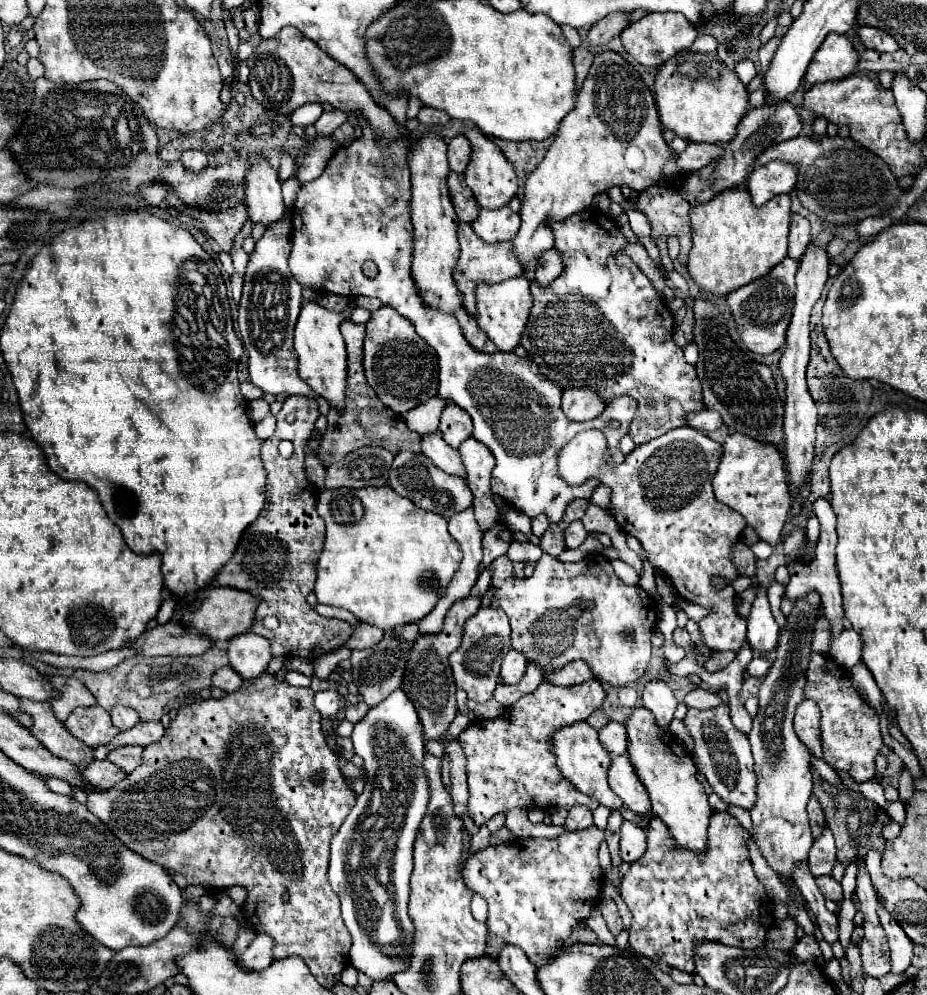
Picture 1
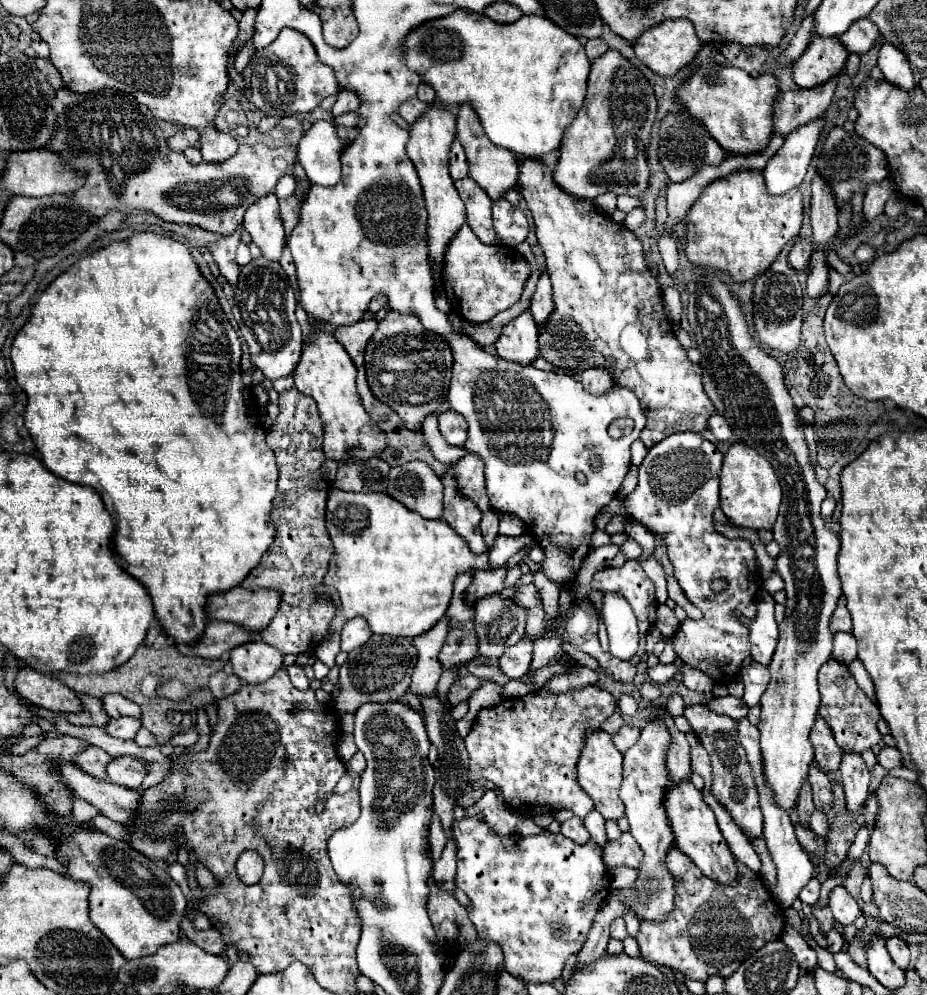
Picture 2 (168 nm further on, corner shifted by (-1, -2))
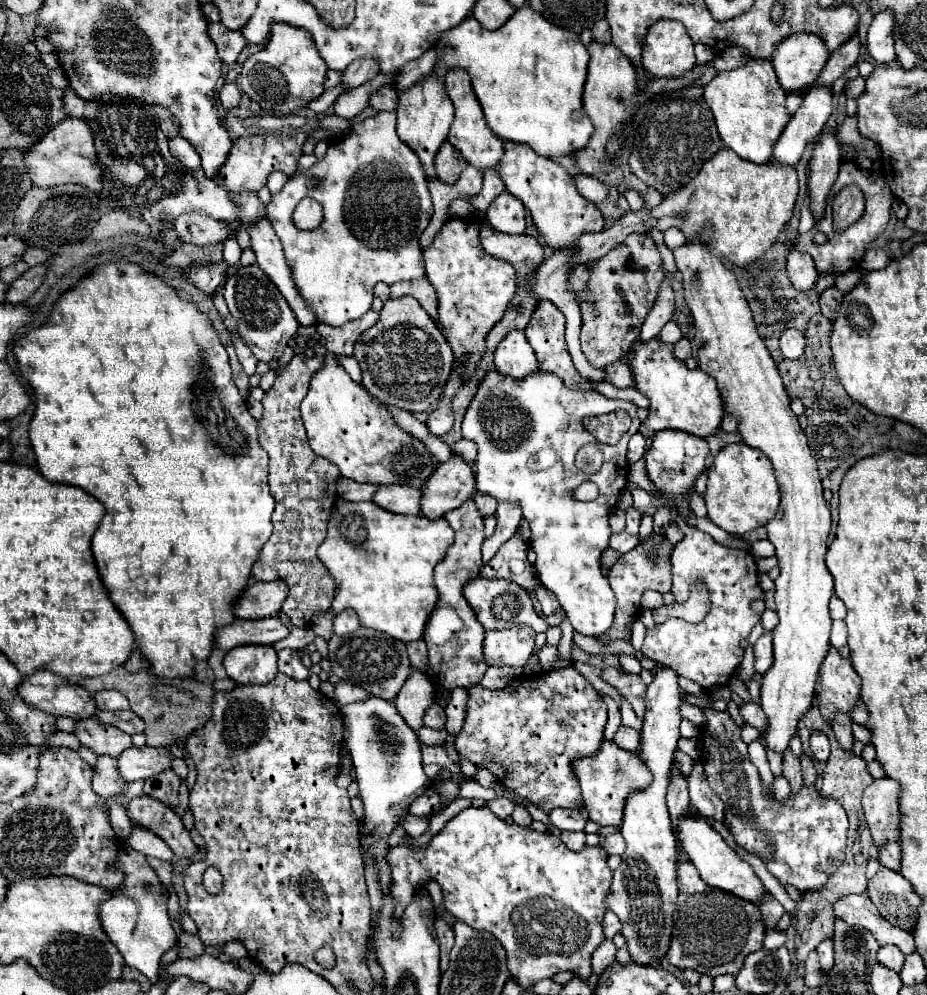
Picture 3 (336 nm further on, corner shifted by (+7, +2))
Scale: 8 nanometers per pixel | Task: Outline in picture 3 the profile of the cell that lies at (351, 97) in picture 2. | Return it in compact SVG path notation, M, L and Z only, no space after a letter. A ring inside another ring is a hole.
M356 60L352 62L344 72L342 72L342 86L346 90L352 90L356 86L362 86L366 82L370 82L374 76L378 74L378 66L376 66L376 60Z

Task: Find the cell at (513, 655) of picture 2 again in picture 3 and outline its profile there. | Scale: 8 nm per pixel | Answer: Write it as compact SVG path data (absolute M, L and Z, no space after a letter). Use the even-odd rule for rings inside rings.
M532 628L490 630L484 638L484 662L498 668L522 668L536 648L534 638Z

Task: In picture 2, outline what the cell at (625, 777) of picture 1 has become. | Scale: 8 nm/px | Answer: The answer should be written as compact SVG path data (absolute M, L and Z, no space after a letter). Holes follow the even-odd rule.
M660 718L648 722L640 734L640 740L636 746L632 746L624 754L624 780L620 788L620 798L626 806L626 818L630 822L630 834L640 844L644 858L638 866L638 878L630 888L612 890L610 896L600 906L594 924L590 928L590 936L584 944L584 948L578 952L578 964L588 964L598 960L606 952L608 944L608 928L612 920L622 918L626 912L636 912L636 918L650 920L650 922L662 922L674 908L674 876L666 868L664 860L668 850L674 846L674 832L670 828L666 810L664 810L664 792L670 786L668 768L666 768L666 756L670 748L672 736L664 722Z

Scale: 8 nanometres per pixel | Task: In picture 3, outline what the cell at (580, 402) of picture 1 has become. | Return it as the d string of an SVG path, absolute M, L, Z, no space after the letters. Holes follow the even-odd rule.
M630 234L622 244L590 266L588 288L580 292L582 312L582 352L596 368L606 368L620 360L640 336L646 314L654 306L664 280L662 258L650 234Z

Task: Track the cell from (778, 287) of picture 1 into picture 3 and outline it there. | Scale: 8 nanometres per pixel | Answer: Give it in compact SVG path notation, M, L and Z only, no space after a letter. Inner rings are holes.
M792 330L782 332L780 348L786 358L798 358L804 352L804 346L806 346L806 340L802 332L792 332Z

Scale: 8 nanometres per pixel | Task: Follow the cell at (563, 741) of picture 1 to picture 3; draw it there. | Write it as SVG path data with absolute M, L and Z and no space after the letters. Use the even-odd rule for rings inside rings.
M604 740L596 754L582 756L582 758L574 760L572 768L580 780L584 808L588 810L590 820L598 822L600 826L620 826L624 800L626 800L628 792L638 790L638 788L646 788L648 782L652 780L652 774L646 770L646 766L638 760L636 754L618 748L610 740Z

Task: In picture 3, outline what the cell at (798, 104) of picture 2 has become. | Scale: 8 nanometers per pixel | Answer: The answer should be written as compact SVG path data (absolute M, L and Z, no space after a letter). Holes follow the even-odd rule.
M852 36L844 46L840 46L836 52L830 54L830 60L826 62L814 86L832 86L850 66L856 64L858 56L860 56L860 42L858 36Z

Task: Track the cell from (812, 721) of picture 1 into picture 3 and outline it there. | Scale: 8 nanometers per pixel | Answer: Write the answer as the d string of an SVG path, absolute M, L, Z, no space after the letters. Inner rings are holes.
M812 732L812 736L810 736L810 750L812 750L812 754L814 754L814 758L818 762L826 762L828 760L830 742L824 736L824 732Z

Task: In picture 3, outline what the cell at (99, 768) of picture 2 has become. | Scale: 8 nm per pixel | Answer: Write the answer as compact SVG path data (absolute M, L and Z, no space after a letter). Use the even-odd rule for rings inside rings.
M98 756L94 772L92 772L92 788L98 796L114 796L120 794L124 788L124 780L116 770L116 762L110 756Z

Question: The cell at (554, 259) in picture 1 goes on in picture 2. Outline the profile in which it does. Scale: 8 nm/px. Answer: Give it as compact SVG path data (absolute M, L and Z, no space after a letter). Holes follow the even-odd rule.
M544 270L540 280L538 280L538 288L532 296L532 306L530 306L530 312L532 312L532 318L534 322L544 328L544 324L548 322L550 314L554 312L554 302L552 302L552 286L550 286L550 276L548 272Z

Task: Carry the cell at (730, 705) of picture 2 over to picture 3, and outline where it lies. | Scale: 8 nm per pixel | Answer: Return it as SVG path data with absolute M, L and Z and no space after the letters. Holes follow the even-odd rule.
M744 702L744 704L740 706L740 716L742 716L742 718L748 722L748 724L756 726L756 728L762 732L764 722L766 722L766 716L764 716L764 712L762 712L762 708L760 708L758 704Z

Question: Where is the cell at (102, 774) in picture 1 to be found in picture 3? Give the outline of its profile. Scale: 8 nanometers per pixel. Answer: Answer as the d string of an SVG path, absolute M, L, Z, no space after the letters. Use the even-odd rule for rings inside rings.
M128 748L118 758L118 772L126 782L146 780L160 770L170 768L170 750L168 748Z

